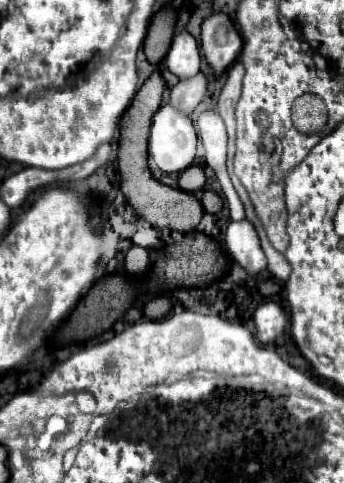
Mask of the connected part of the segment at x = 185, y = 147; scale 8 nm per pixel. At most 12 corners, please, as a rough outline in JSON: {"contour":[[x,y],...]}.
{"contour":[[171,103],[153,115],[149,155],[165,173],[195,159],[197,133]]}

